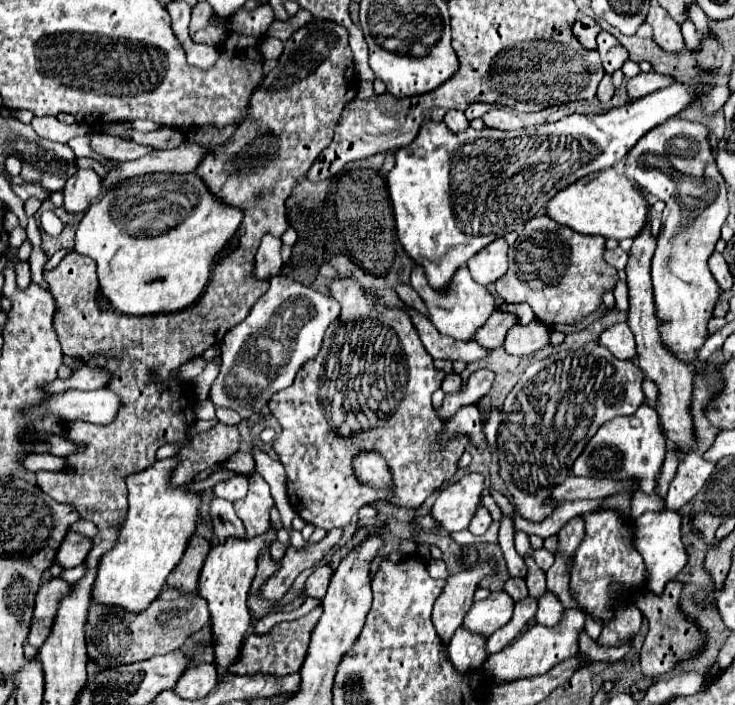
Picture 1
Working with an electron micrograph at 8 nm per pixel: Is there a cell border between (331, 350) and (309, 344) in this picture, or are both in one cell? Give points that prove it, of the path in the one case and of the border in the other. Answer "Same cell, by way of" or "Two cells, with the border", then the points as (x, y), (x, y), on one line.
Two cells, with the border (294, 381), (303, 364), (315, 359), (315, 356), (318, 355), (328, 327), (336, 319), (340, 318), (341, 312)

